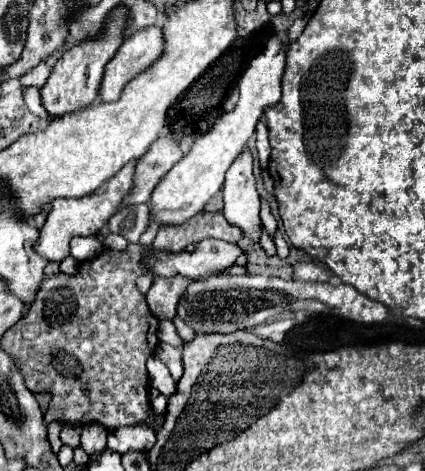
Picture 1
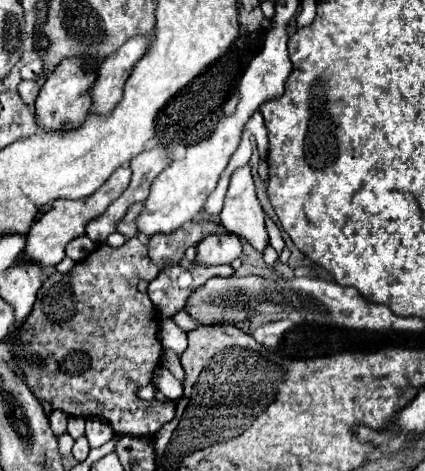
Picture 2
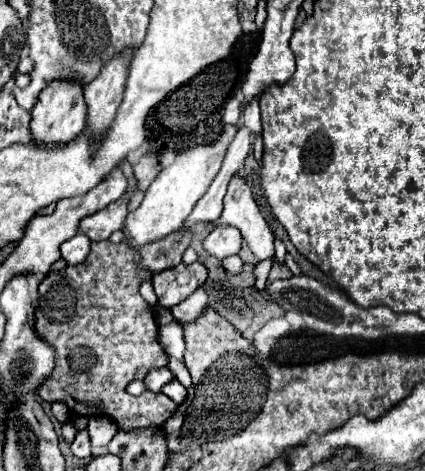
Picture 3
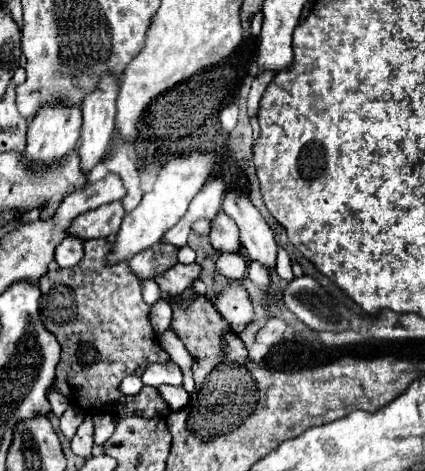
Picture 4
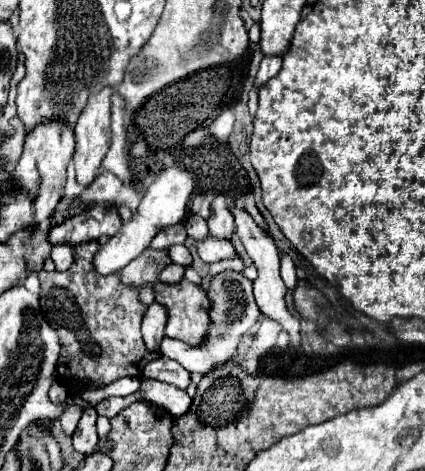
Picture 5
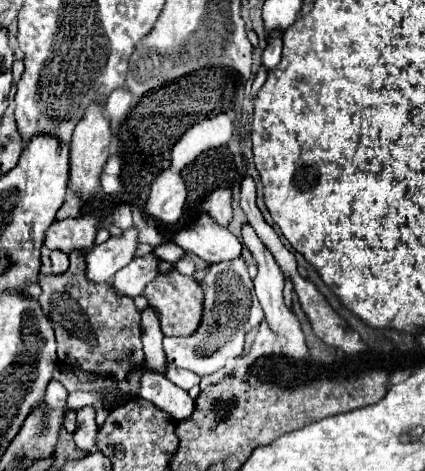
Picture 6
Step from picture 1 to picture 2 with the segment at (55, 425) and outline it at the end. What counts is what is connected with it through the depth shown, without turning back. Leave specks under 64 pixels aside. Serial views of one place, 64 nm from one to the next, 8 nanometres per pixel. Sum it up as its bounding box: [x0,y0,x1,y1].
[50,410,68,436]

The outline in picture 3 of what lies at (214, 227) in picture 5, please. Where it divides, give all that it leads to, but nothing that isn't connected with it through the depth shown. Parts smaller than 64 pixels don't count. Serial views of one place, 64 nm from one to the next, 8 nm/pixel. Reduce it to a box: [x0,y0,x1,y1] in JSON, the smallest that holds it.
[204,224,242,260]

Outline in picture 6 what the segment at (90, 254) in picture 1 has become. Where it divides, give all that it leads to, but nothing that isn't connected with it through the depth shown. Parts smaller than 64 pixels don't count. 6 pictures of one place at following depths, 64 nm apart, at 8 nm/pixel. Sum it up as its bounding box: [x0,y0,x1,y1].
[50,252,70,274]

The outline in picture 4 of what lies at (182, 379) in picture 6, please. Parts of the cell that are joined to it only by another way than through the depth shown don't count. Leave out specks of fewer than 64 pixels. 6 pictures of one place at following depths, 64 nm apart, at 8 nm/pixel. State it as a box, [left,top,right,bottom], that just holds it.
[142,360,182,386]

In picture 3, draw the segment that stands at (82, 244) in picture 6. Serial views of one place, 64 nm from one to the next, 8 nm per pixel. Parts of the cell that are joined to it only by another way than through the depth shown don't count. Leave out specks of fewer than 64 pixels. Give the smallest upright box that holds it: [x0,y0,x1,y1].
[80,194,128,240]

